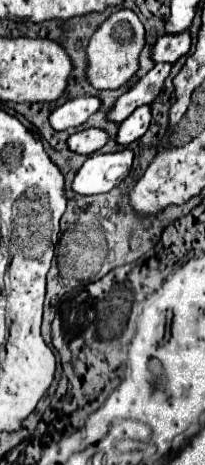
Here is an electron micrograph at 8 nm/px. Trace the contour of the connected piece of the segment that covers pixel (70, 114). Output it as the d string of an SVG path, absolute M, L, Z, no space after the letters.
M75 97L67 103L55 107L49 113L49 123L55 131L67 131L73 127L79 127L101 107L101 101L97 97Z

